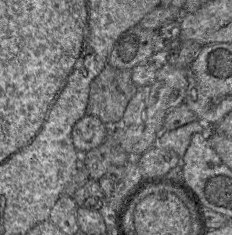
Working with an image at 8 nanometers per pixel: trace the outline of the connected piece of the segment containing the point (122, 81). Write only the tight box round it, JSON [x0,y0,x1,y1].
[86,65,138,125]

